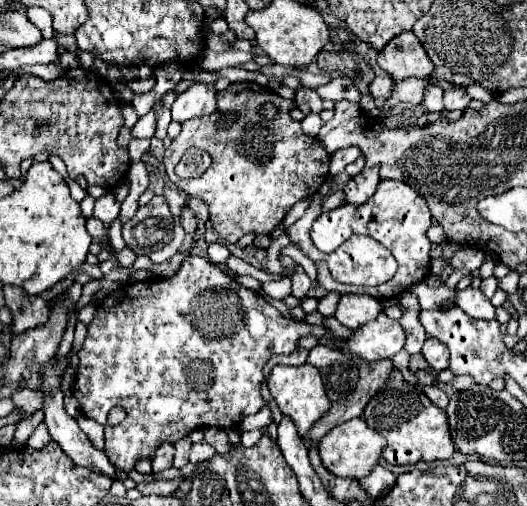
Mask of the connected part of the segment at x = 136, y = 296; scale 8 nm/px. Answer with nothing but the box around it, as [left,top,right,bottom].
[75,254,325,472]

